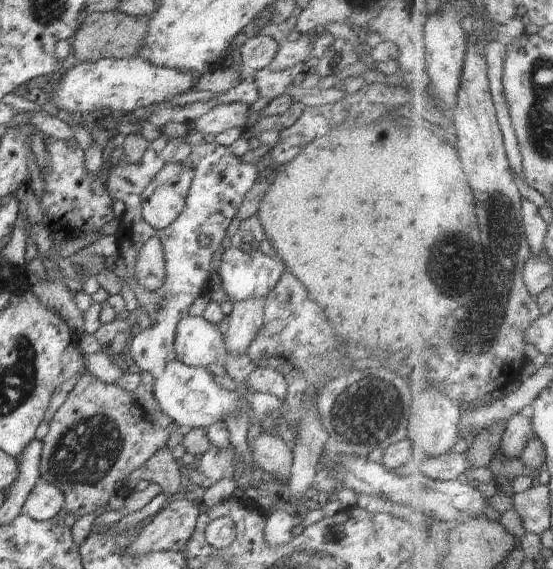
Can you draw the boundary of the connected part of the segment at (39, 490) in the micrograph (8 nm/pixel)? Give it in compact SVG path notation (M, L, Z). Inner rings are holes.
M45 482L34 486L21 511L36 521L44 521L56 518L65 505L64 494L51 483Z

